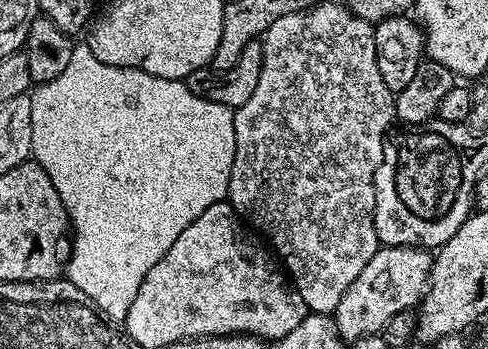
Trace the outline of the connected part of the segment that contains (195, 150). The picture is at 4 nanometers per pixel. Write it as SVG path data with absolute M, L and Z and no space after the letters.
M88 46L74 47L71 62L59 78L46 84L38 84L31 95L31 156L43 170L47 170L47 178L55 182L55 190L63 202L69 215L71 225L71 251L67 265L67 279L79 290L83 290L86 301L109 322L124 322L131 302L135 302L135 294L139 294L139 286L143 286L143 278L147 278L147 270L171 250L171 242L207 210L207 206L222 203L229 194L231 166L235 158L237 143L235 142L234 109L223 106L219 102L205 100L196 96L184 80L168 80L155 74L147 74L138 68L120 68L110 64L100 64L99 58Z

